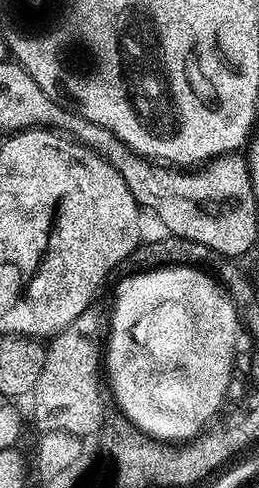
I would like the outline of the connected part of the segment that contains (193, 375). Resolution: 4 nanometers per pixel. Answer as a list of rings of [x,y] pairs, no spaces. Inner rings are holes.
[[[199,266],[157,268],[153,272],[138,272],[136,276],[122,277],[118,283],[119,285],[115,288],[115,309],[112,310],[111,316],[109,312],[109,335],[105,340],[105,380],[107,384],[111,383],[111,392],[119,403],[116,404],[118,411],[125,413],[134,424],[149,422],[147,435],[154,437],[156,441],[192,441],[215,420],[213,418],[218,414],[219,407],[227,396],[227,387],[231,384],[231,371],[235,368],[235,343],[239,340],[239,334],[241,335],[239,310],[218,279]]]

